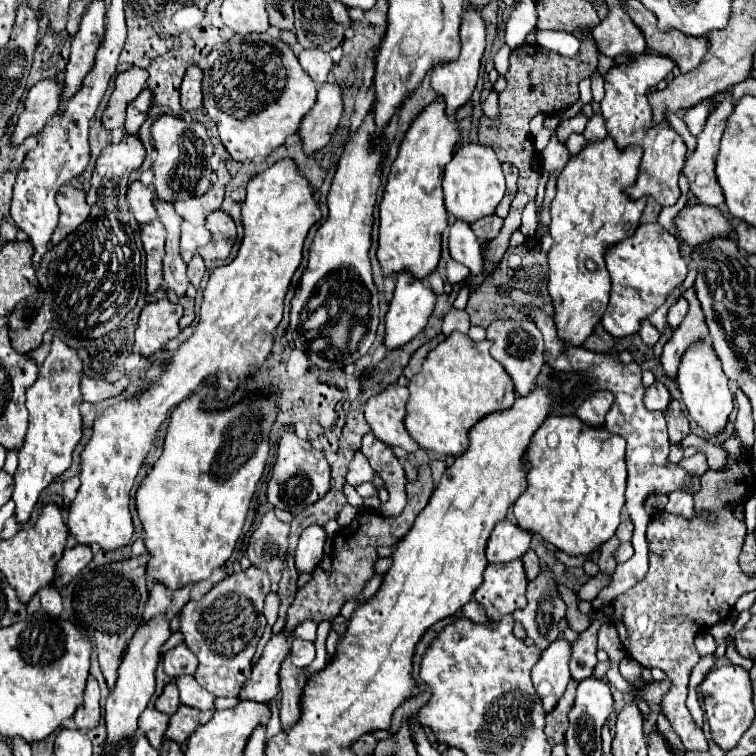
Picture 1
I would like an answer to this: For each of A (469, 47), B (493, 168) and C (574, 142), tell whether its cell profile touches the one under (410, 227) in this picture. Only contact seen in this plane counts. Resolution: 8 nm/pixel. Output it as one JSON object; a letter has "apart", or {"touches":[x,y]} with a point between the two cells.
{"A":{"touches":[445,108]},"B":{"touches":[442,181]},"C":"apart"}

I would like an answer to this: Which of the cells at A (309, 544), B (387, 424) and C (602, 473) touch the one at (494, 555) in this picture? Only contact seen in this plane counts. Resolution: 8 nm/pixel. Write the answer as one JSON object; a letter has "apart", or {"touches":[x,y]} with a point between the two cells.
{"A":"apart","B":"apart","C":{"touches":[524,527]}}

